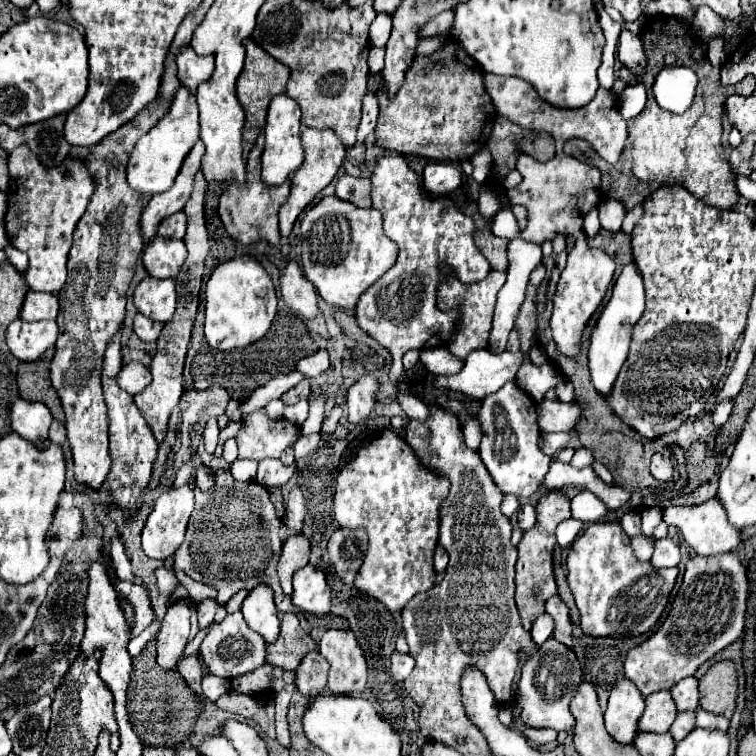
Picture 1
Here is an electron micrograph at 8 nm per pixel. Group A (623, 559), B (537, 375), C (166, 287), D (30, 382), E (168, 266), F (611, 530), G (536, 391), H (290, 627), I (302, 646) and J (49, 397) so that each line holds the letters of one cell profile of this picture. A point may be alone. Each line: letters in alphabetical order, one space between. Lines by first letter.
A F
B G
C
D J
E
H I

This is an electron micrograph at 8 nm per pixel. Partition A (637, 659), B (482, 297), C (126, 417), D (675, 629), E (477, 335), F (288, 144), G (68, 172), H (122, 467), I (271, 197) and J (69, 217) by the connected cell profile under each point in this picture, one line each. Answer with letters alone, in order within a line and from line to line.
A D
B E
C H
F
G J
I

